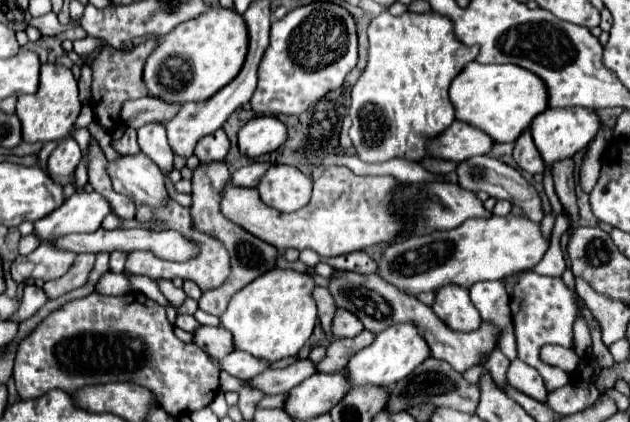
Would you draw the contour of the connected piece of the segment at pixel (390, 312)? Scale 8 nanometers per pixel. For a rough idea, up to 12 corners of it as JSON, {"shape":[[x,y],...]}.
{"shape":[[332,274],[338,308],[378,334],[410,322],[456,372],[480,362],[498,330],[456,332],[376,274]]}

